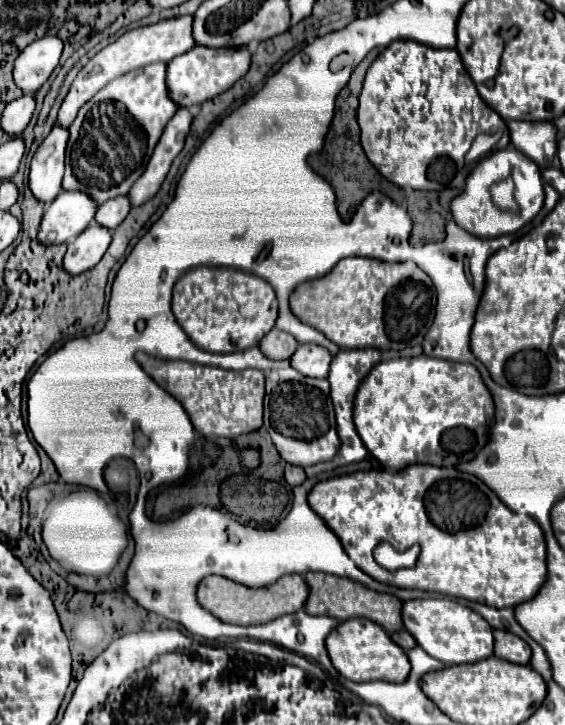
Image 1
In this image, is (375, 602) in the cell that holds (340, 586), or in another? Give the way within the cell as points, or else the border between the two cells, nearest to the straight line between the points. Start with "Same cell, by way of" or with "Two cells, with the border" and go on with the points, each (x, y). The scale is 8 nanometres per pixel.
Same cell, by way of (359, 591)

